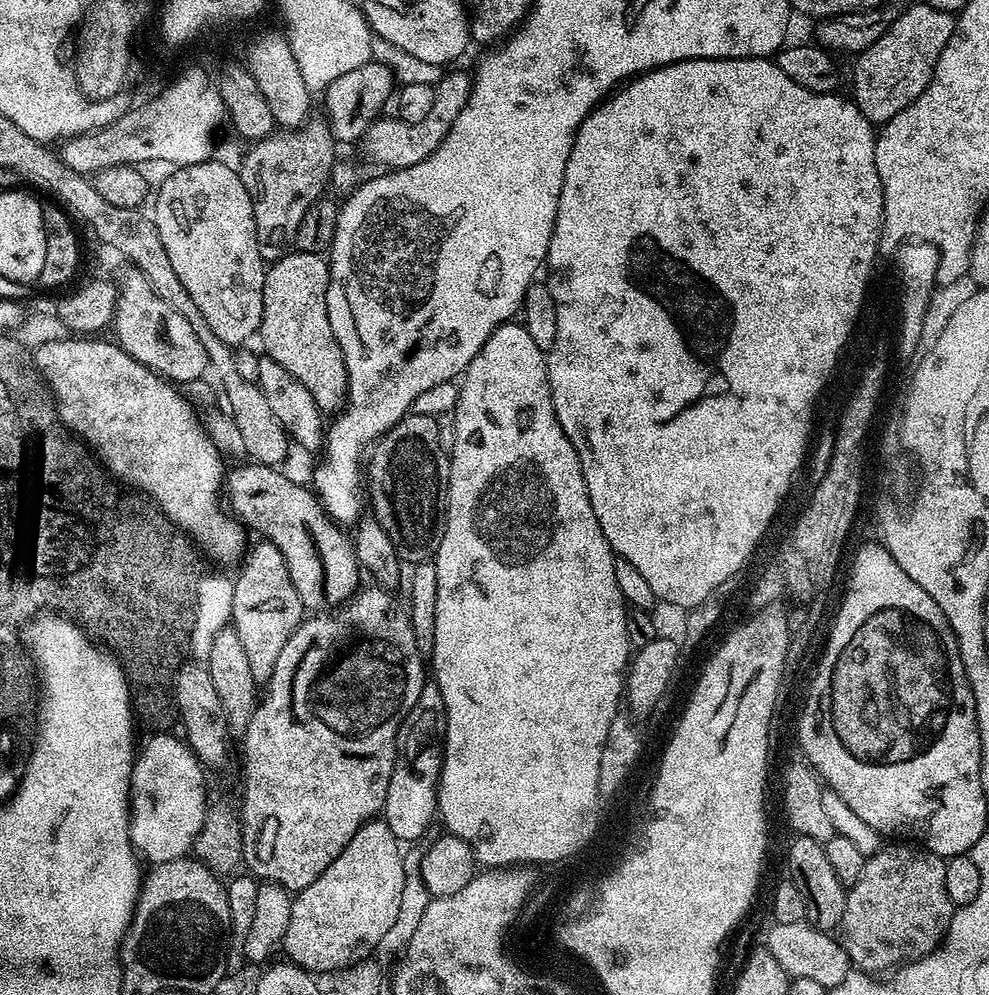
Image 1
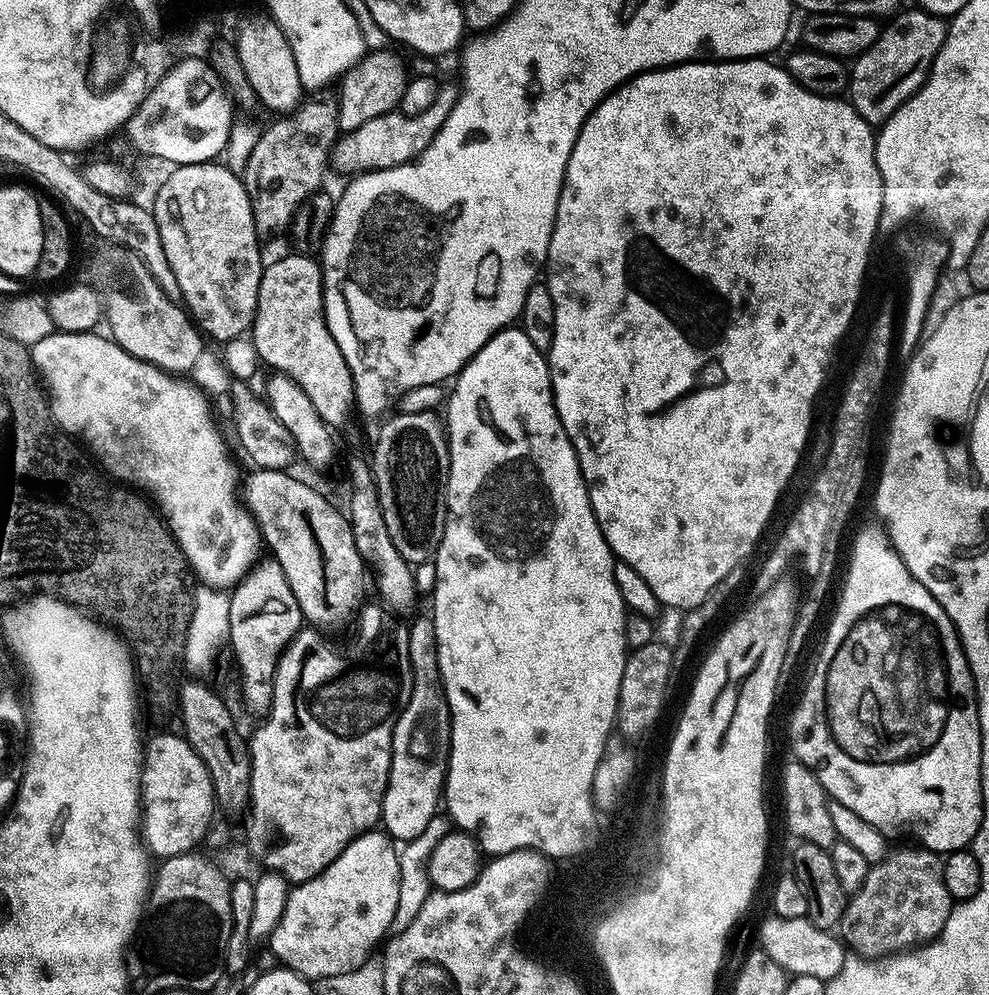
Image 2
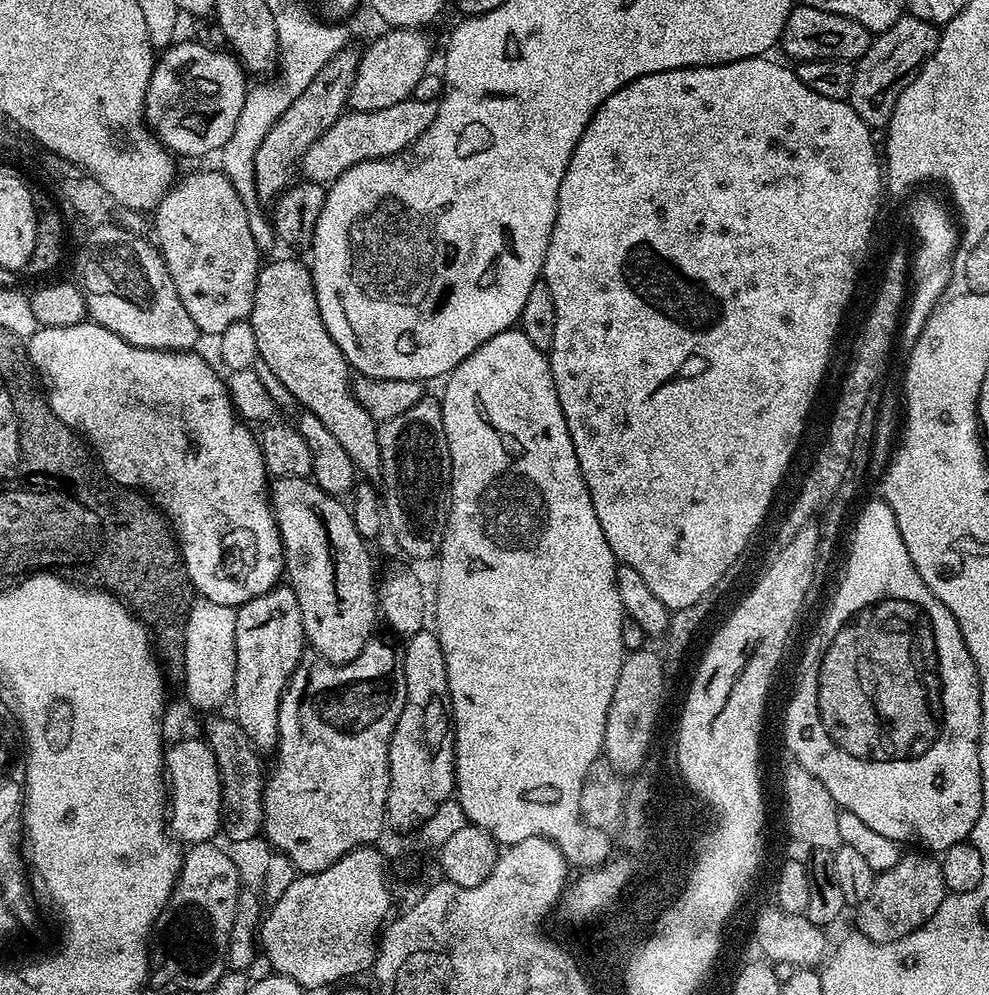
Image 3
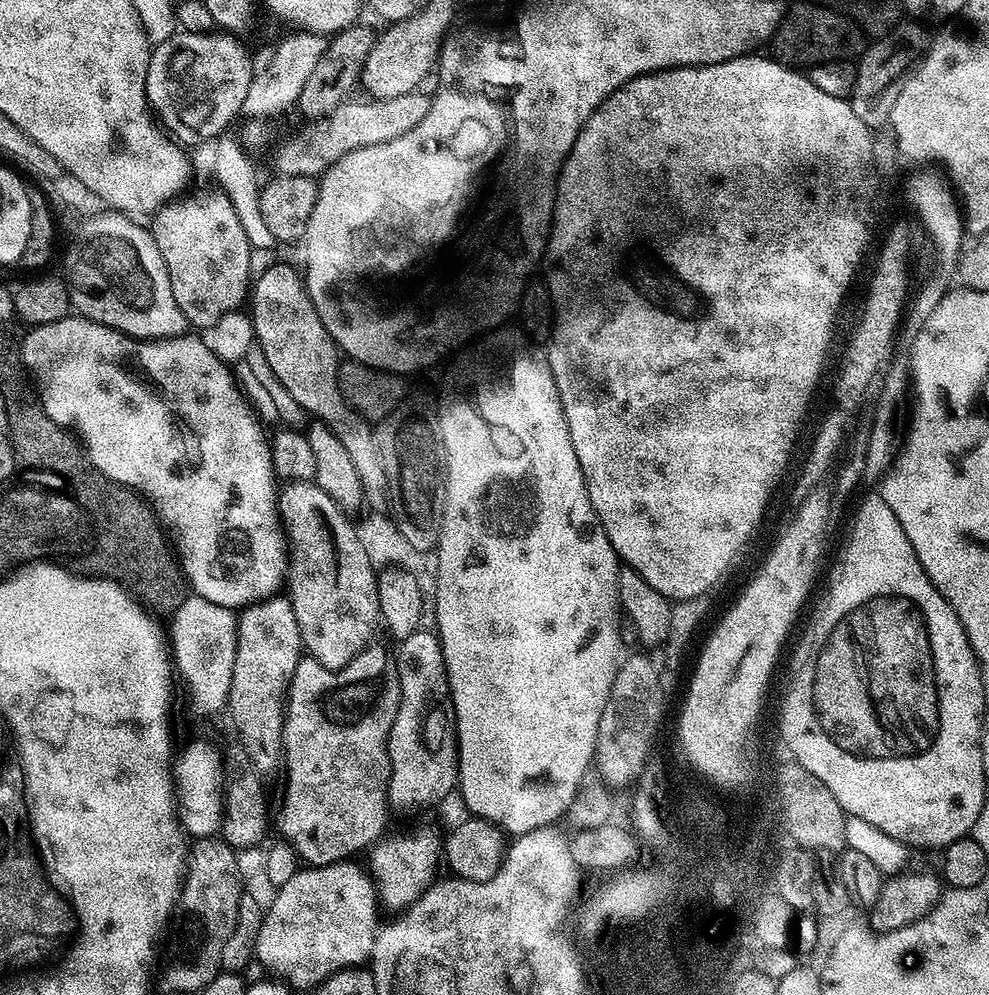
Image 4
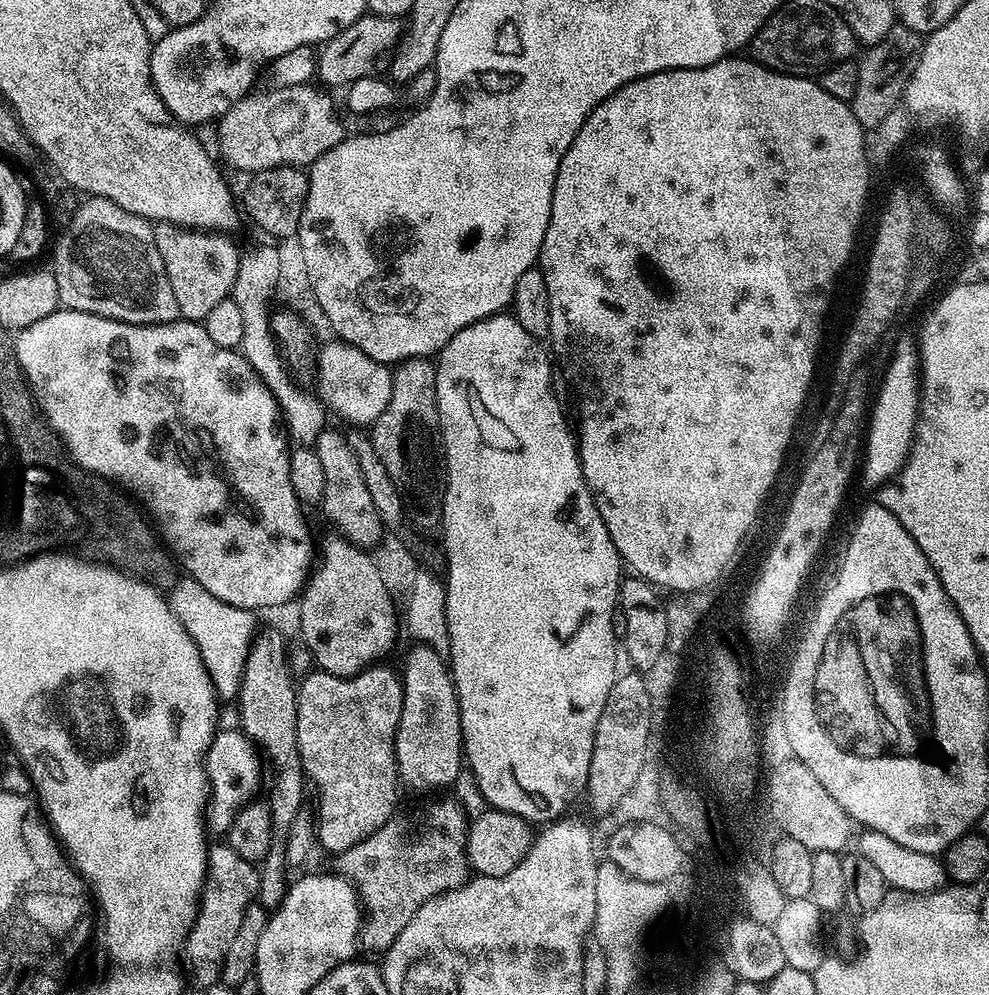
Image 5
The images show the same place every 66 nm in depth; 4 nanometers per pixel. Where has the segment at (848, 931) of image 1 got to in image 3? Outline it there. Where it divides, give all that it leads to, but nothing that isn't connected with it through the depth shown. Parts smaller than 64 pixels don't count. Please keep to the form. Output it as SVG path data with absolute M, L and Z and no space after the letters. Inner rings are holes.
M928 854L920 855L924 856L901 855L892 869L886 869L877 875L870 898L866 898L858 908L859 935L867 936L869 940L877 942L897 940L899 936L910 934L915 928L924 925L942 906L946 889L942 882L939 859Z

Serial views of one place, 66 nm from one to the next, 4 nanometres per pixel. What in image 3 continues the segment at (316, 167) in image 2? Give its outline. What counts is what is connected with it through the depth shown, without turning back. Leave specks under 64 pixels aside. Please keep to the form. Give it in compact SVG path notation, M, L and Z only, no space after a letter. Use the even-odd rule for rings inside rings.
M347 46L330 58L314 80L306 86L306 90L299 94L290 108L274 122L266 138L258 146L254 158L254 174L257 194L261 201L275 201L276 197L293 183L292 167L295 164L297 167L298 161L311 148L312 143L320 139L330 126L334 126L339 116L344 115L360 65L360 52L352 48Z

